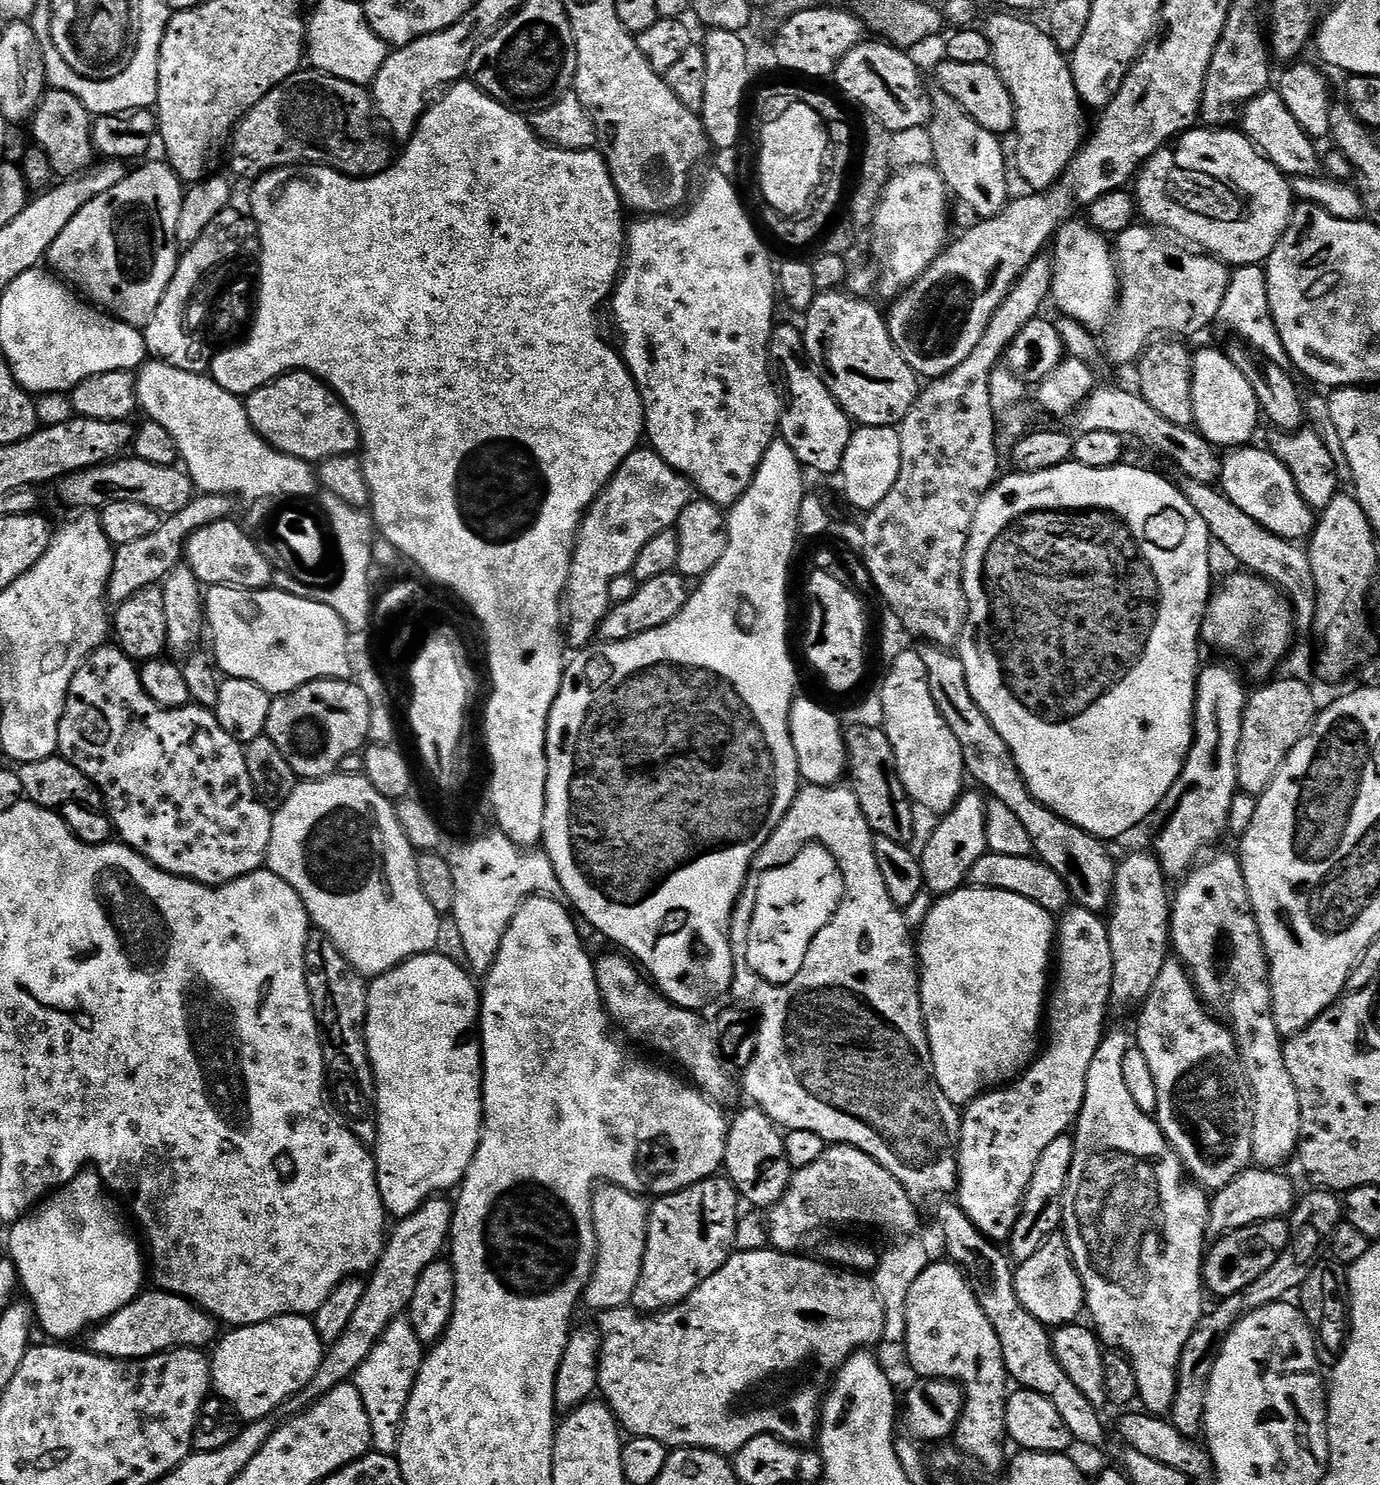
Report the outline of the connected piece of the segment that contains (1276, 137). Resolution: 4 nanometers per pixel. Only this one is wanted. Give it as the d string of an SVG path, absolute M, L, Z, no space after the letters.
M1269 90L1256 96L1249 104L1245 104L1242 109L1242 131L1244 136L1254 145L1258 152L1261 152L1268 161L1275 166L1279 172L1283 172L1289 178L1295 176L1312 176L1321 167L1322 160L1318 155L1316 157L1316 148L1313 137L1306 134L1298 122L1294 119L1294 114L1290 114L1290 110L1286 110L1286 102L1282 102L1279 91Z

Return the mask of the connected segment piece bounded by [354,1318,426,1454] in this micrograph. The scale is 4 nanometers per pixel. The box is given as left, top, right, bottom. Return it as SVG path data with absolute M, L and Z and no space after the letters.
M397 1318L388 1323L374 1350L370 1350L366 1362L358 1366L354 1383L358 1394L362 1394L362 1406L366 1406L366 1414L370 1418L372 1448L375 1451L395 1453L400 1441L400 1425L404 1423L406 1406L410 1402L412 1387L416 1384L416 1375L420 1372L425 1355L425 1345L418 1342L414 1326L410 1326L407 1318Z

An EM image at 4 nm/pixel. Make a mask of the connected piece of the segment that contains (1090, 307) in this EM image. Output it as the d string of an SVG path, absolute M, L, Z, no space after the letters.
M1072 218L1061 224L1059 232L1054 237L1056 249L1050 252L1052 258L1052 294L1051 299L1061 308L1063 315L1070 320L1076 320L1082 327L1093 334L1100 334L1104 327L1113 323L1118 307L1120 293L1120 278L1116 270L1114 248L1108 244L1103 235L1097 232L1091 224L1080 218Z

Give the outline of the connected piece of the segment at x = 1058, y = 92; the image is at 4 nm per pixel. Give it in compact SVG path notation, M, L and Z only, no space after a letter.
M997 11L997 16L983 25L982 31L988 36L992 47L991 63L996 73L1002 78L1006 90L1010 90L1010 98L1014 102L1014 118L1016 127L1016 168L1020 176L1029 184L1032 190L1047 190L1063 176L1066 169L1072 165L1076 153L1084 147L1086 131L1084 132L1084 115L1086 109L1080 100L1078 86L1074 86L1072 65L1069 57L1058 50L1051 35L1043 27L1035 28L1031 19L1021 18L1007 11Z

